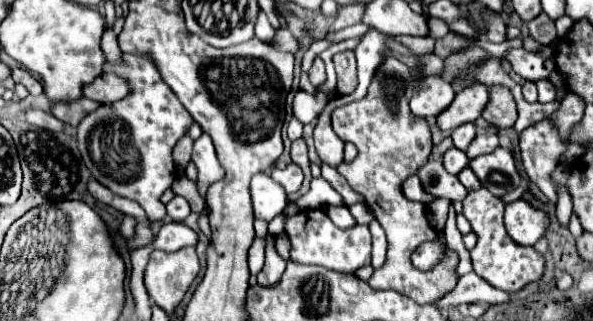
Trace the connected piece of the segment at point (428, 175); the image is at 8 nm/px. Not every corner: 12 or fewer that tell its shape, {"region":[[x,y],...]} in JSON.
{"region":[[452,138],[434,146],[428,164],[418,170],[426,192],[464,200],[468,190],[444,170],[444,149]]}

